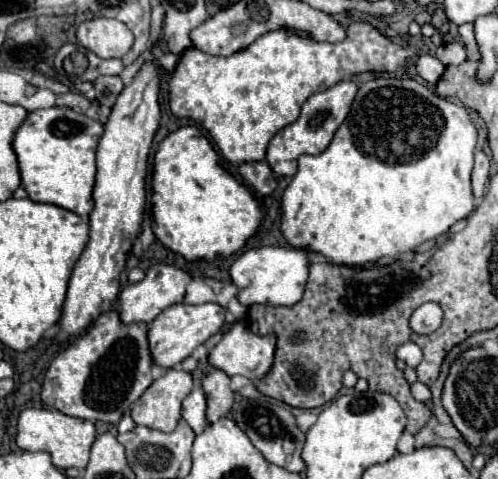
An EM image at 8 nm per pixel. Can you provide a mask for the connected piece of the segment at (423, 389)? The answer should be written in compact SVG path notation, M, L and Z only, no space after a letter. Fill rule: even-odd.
M414 382L414 384L410 384L410 392L412 392L412 396L414 396L416 400L420 400L420 402L428 402L428 400L432 398L428 386L424 386L422 382Z

